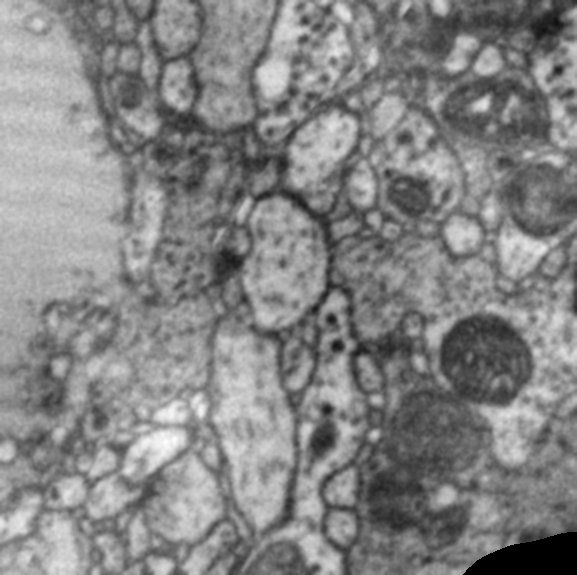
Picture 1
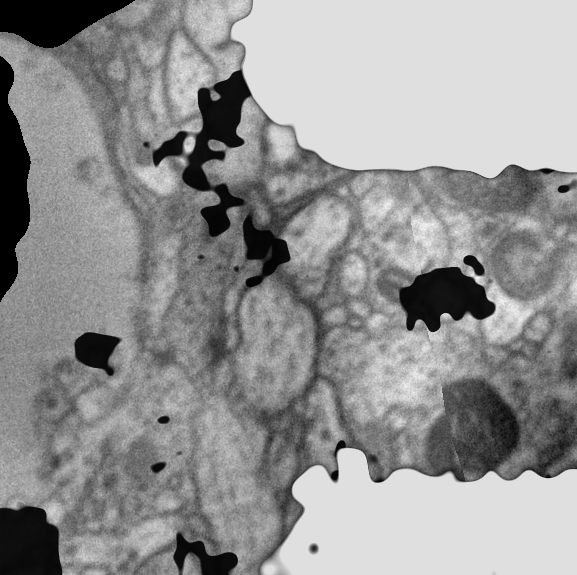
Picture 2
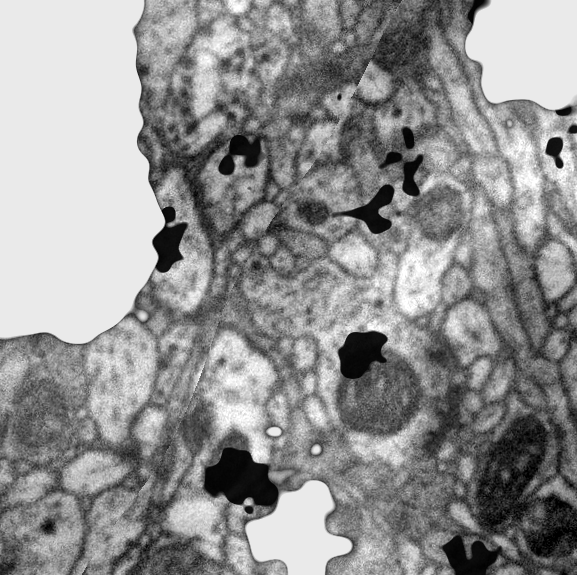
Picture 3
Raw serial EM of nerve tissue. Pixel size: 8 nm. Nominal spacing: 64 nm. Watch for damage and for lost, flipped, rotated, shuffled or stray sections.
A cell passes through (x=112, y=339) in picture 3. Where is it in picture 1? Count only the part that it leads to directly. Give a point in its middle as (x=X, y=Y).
(x=255, y=422)

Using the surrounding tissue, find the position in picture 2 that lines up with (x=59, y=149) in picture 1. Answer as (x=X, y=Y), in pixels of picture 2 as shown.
(x=72, y=206)

